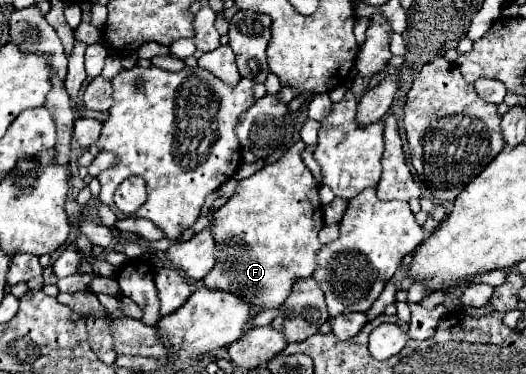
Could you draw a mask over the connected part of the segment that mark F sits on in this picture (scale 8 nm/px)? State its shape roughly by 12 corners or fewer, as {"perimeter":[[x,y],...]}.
{"perimeter":[[299,141],[215,211],[205,287],[279,307],[324,222]]}

